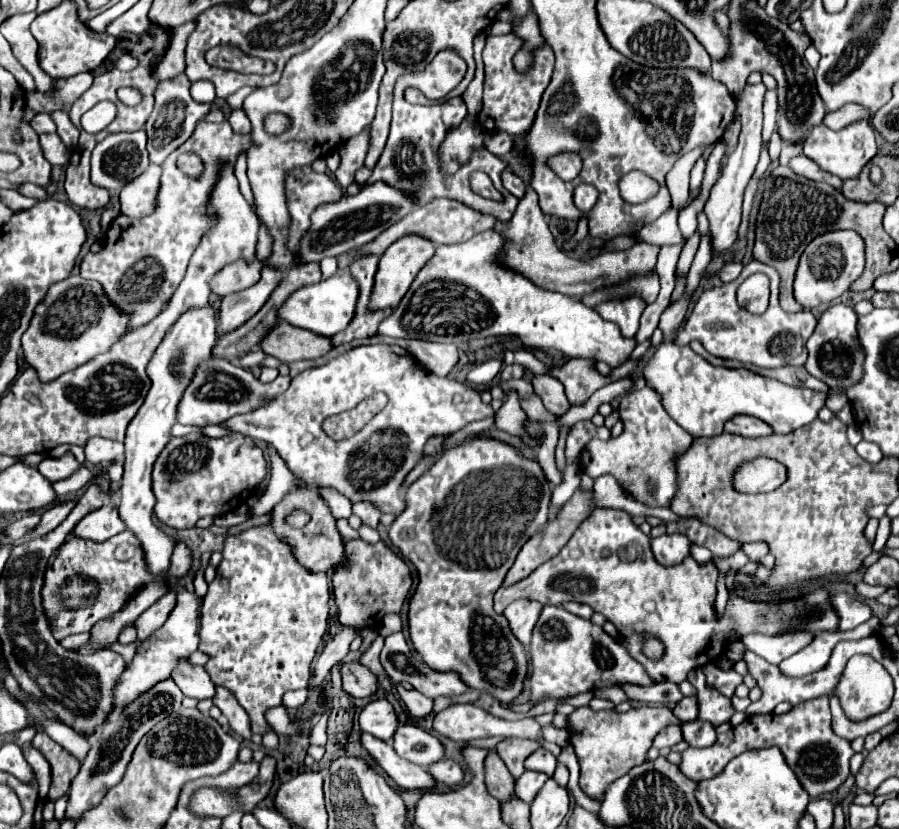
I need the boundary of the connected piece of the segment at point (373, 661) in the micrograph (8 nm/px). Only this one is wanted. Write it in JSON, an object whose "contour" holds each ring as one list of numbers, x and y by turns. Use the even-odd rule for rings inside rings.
{"contour":[[378,636,378,638,372,642,372,646,366,650,366,654,360,658,360,664,364,664,366,668,370,668,370,670,376,672,376,674,384,674,384,668,382,668,380,660,378,660,380,650,382,650,382,642,384,642,384,638]]}

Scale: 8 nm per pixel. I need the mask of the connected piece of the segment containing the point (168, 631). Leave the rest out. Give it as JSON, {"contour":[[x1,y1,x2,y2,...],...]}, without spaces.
{"contour":[[166,576,164,580,168,582,170,590,176,590,178,604,172,610,172,616,168,616,166,624,160,630,156,630,150,638,140,642,140,648,138,648,132,664,124,670,122,678,118,680,116,704,114,706,128,704,128,700,134,700,136,696,140,696,140,692,146,692,146,688,152,688,152,684,168,678,172,668,176,666,178,658,188,658,192,652,198,650,198,642,200,642,198,630,200,630,200,604,202,604,202,598,196,596,194,592,186,592,184,588,180,588,178,580,172,578,172,576]]}

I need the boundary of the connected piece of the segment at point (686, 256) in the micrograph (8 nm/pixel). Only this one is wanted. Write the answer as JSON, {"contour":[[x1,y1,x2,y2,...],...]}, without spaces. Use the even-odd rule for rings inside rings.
{"contour":[[696,231,686,242,685,246,682,249,680,254,678,263,676,265,676,274,678,276,685,276,687,275,694,256,697,252,699,243,700,243,700,234]]}

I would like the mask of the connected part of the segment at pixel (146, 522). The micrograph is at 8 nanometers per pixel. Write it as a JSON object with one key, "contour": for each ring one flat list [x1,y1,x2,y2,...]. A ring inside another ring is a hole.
{"contour":[[204,306,200,310,192,310,180,316,180,320,164,336,164,342,156,348,148,364,148,376,152,380,152,386,148,390,144,404,140,406,138,414,134,416,132,424,126,430,126,440,124,440,126,460,124,460,124,478,120,486,122,502,118,510,126,528,138,536,144,548,148,570,156,576,168,570,174,542,152,522,152,508,154,508,154,494,152,494,152,480,150,480,152,464,170,440,168,436,170,428,176,424,176,400,180,400,180,392,184,392,188,380,192,380,192,368,196,368,200,360,206,360,212,354,214,340,216,340,216,316,212,306]]}

